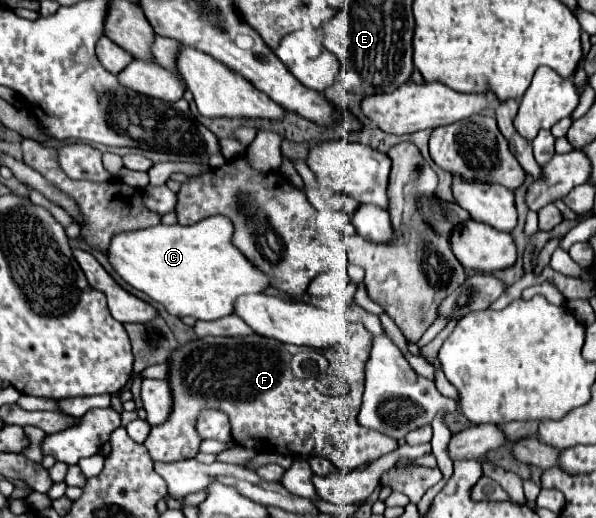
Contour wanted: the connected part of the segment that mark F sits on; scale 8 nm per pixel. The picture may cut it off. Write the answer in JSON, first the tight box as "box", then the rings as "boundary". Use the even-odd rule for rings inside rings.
{"box":[143,324,397,470],"boundary":[[[349,324],[347,338],[341,340],[341,344],[333,348],[325,348],[325,358],[329,360],[329,368],[325,372],[323,390],[319,388],[317,380],[297,378],[291,370],[289,362],[293,354],[303,352],[303,346],[285,344],[285,342],[265,338],[259,334],[235,336],[235,338],[205,336],[205,338],[185,342],[177,346],[169,358],[171,360],[169,388],[173,394],[171,414],[163,424],[151,426],[151,432],[143,444],[149,450],[153,460],[175,462],[175,460],[193,458],[201,442],[195,432],[195,420],[203,408],[215,408],[229,416],[231,436],[237,446],[255,448],[257,452],[277,452],[291,458],[321,456],[321,458],[331,460],[341,470],[353,470],[363,462],[373,462],[379,456],[397,448],[397,444],[393,438],[381,432],[363,428],[357,422],[357,412],[361,408],[363,382],[365,382],[363,366],[365,366],[365,356],[369,356],[369,336],[371,332],[367,332],[363,324]]]}

